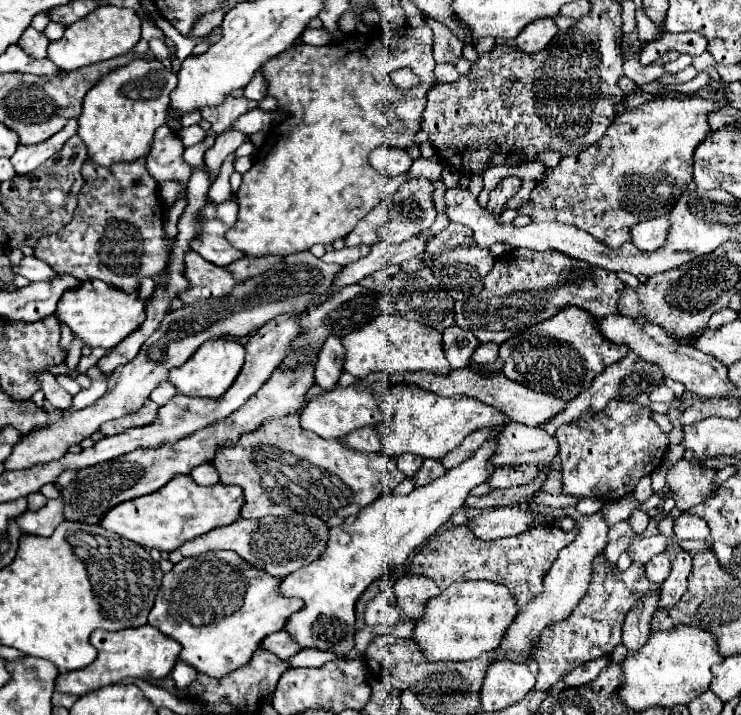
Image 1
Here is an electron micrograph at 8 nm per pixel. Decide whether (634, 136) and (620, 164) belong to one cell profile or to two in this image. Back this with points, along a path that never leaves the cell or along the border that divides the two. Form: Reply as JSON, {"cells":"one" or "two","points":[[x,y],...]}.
{"cells":"one","points":[[632,150]]}

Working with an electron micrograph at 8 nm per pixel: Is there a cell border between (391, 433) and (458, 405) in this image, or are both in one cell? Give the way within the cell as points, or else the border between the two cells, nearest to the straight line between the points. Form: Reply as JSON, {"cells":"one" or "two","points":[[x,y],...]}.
{"cells":"one","points":[[397,445],[426,445],[456,421]]}

